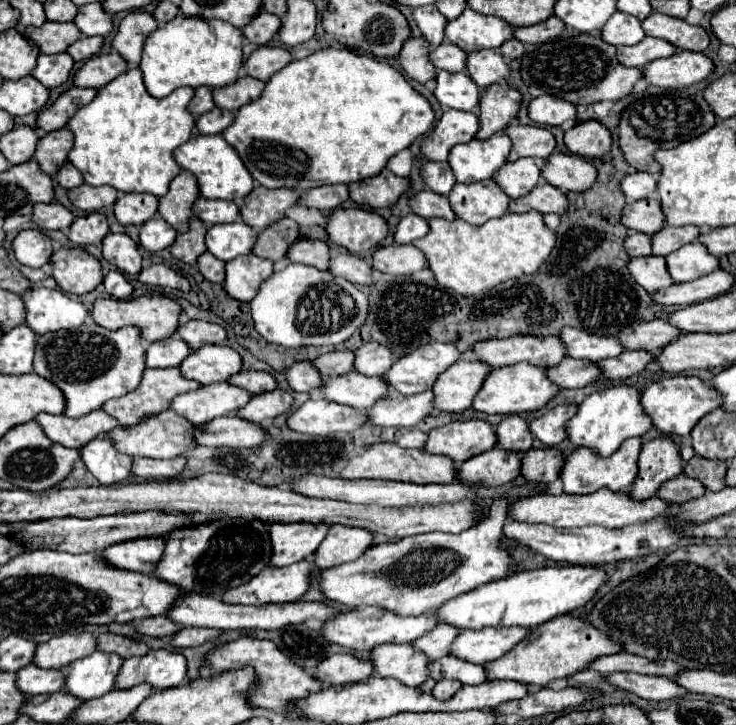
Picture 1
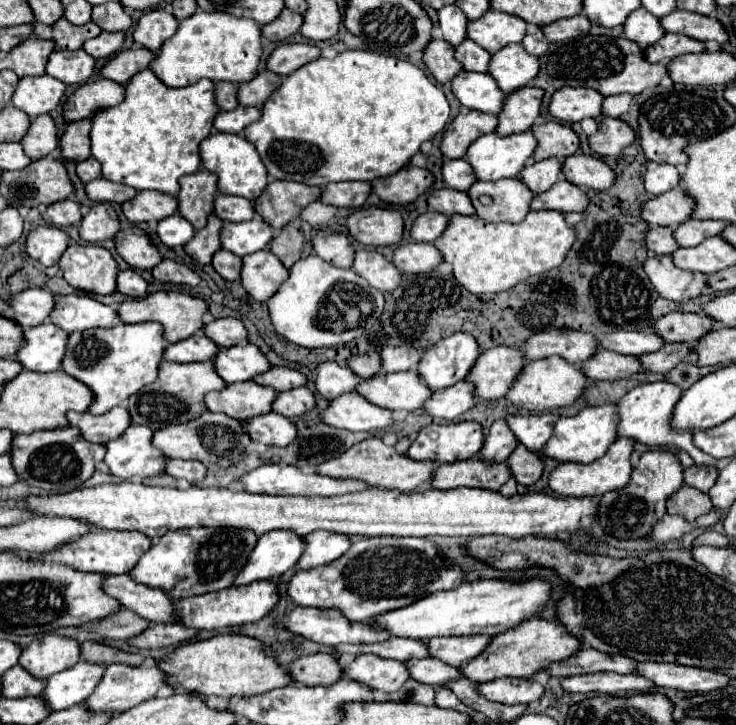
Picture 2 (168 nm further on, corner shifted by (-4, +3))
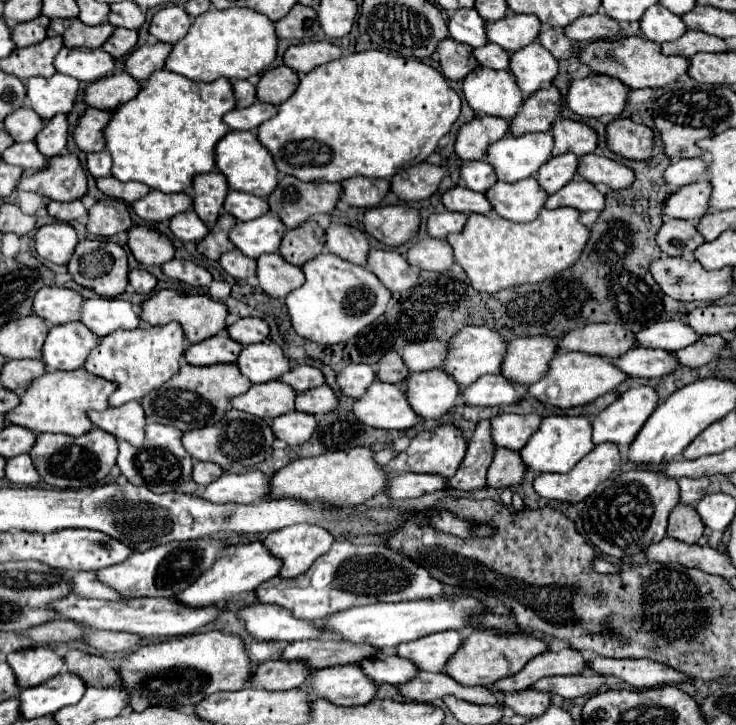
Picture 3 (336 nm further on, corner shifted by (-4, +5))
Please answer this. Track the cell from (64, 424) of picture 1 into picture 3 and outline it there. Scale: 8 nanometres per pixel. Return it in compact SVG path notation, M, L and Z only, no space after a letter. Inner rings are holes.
M127 402L119 408L107 408L103 412L91 412L91 422L135 446L141 446L145 440L145 412L141 402Z

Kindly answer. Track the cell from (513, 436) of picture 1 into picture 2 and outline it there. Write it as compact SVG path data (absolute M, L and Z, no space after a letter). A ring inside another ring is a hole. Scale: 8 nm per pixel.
M505 418L495 420L485 438L485 444L481 448L481 458L493 460L493 462L507 460L511 456L511 452L517 448L517 444L519 444L519 440L511 432L507 420Z

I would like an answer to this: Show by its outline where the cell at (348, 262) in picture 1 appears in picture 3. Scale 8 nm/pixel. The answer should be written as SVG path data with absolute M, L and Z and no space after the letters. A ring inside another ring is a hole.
M371 248L367 268L375 272L391 292L409 290L417 284L417 278L419 278L419 270L409 266L405 256L401 256L395 250Z

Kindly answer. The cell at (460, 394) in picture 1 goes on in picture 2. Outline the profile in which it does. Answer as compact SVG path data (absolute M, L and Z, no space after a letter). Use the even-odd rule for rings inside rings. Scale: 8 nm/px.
M497 346L479 354L465 380L473 384L477 400L497 400L505 396L523 362L525 360L519 350Z

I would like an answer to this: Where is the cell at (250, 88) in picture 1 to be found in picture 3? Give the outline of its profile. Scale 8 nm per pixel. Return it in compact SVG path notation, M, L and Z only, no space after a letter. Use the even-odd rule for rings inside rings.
M279 66L279 68L267 70L261 76L257 84L257 98L261 102L271 102L279 106L287 98L291 98L297 86L299 86L299 74L295 74L295 70L291 70L289 66Z

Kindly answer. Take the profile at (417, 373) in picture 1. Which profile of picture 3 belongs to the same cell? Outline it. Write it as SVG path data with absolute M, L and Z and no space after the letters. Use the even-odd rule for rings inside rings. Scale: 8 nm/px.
M465 326L449 340L449 354L443 370L449 372L461 386L467 388L485 374L501 374L505 352L507 352L507 342L499 332L487 326Z

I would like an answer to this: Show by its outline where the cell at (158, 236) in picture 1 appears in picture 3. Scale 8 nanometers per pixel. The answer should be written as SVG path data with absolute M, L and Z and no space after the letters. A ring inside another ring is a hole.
M187 210L171 218L171 232L181 242L201 242L209 234L209 226L195 214L195 210Z

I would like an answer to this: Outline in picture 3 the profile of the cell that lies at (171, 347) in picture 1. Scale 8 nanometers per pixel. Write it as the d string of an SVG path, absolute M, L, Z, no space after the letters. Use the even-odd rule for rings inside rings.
M221 332L219 336L211 336L203 344L193 344L185 352L185 360L193 366L213 366L213 364L231 364L237 362L243 346Z

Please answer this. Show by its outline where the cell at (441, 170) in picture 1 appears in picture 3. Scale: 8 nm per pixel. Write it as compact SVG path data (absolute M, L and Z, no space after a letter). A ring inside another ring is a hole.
M475 160L463 164L461 180L465 182L467 188L475 192L487 192L487 188L491 188L491 184L497 182L497 176L493 166L487 160Z

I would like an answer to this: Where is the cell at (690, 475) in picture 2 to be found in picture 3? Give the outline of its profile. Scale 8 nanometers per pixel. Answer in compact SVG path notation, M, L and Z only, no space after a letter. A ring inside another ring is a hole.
M703 478L703 480L679 480L679 490L681 490L681 504L685 506L695 506L709 490L711 480Z

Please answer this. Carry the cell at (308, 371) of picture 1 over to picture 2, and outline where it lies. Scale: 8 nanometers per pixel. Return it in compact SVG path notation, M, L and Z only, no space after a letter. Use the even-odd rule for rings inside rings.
M337 362L317 364L315 388L327 400L355 390L357 384L359 384L359 378L355 374L351 374L351 370L347 370L345 366L339 366Z

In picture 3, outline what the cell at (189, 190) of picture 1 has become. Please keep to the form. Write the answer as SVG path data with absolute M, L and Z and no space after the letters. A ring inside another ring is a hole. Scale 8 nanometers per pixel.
M219 170L209 172L209 174L199 174L193 180L191 194L195 200L195 212L205 224L217 222L227 192L229 192L229 184Z

